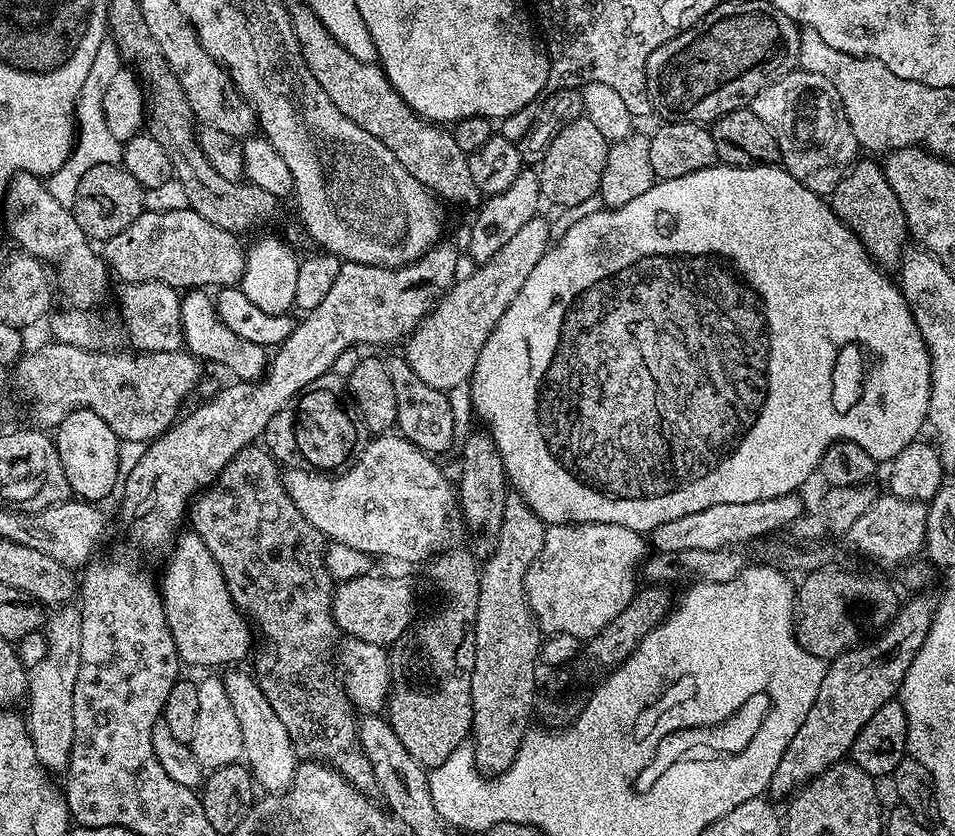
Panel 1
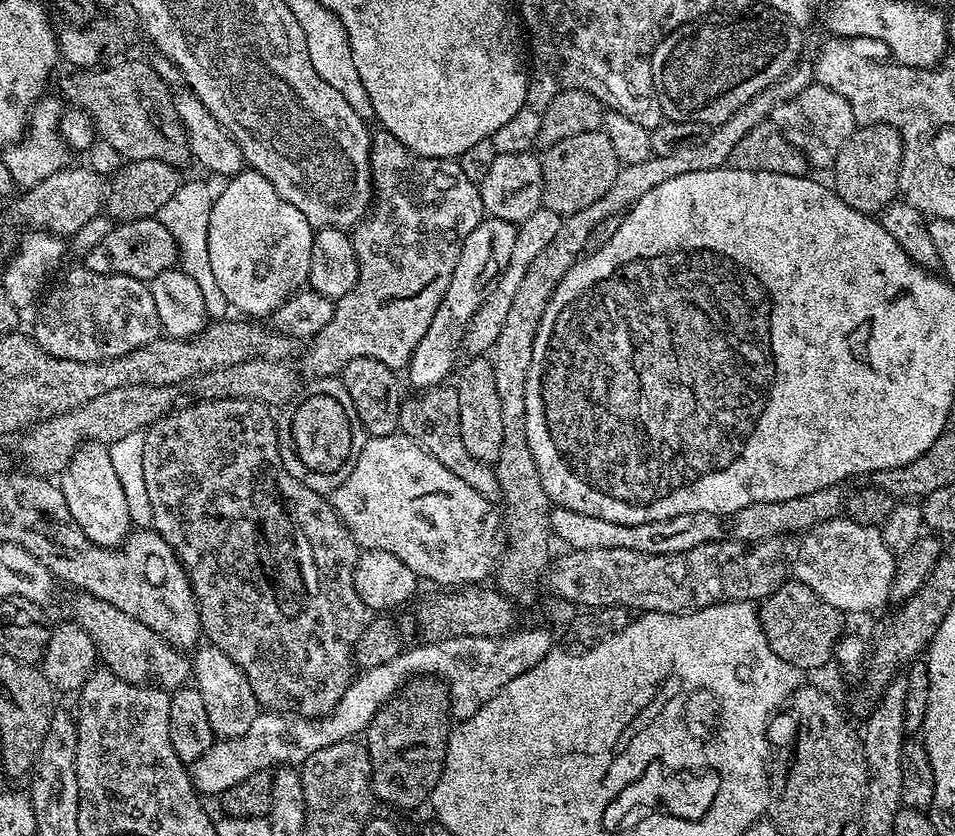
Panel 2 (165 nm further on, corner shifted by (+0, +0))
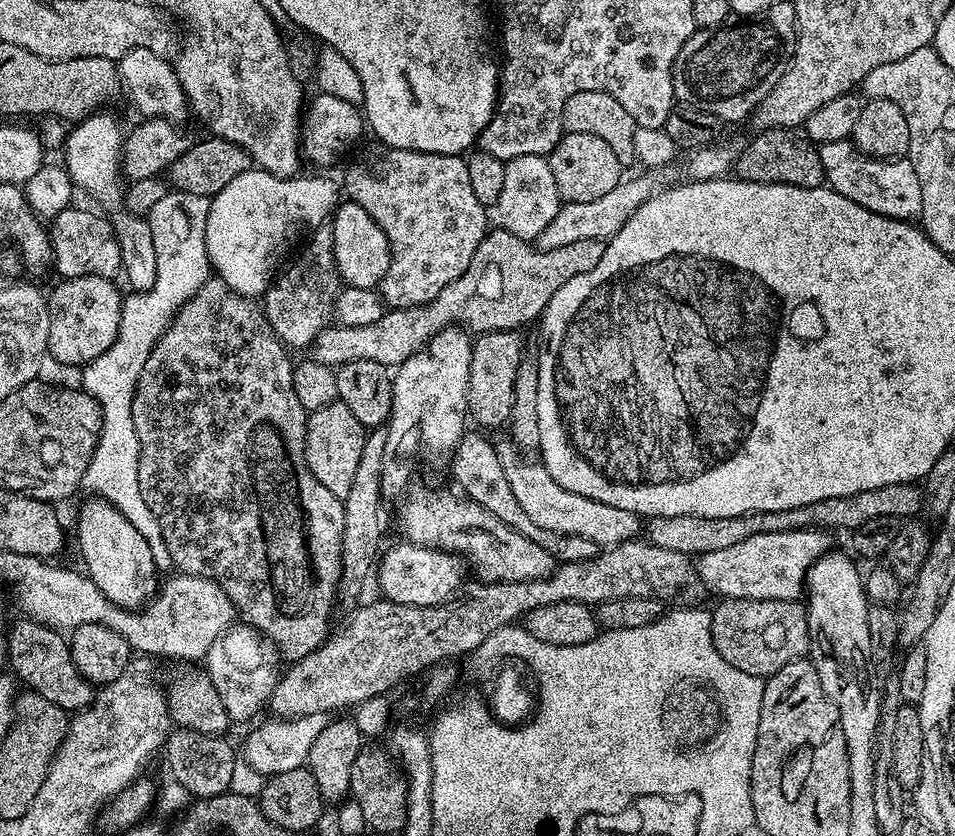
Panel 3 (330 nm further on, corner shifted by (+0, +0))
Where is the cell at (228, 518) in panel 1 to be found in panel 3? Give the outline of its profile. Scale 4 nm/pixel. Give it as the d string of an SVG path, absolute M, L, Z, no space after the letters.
M209 278L201 286L201 288L193 294L193 296L177 310L176 315L172 317L172 321L168 324L168 329L158 338L158 342L150 350L150 354L146 358L146 366L142 366L142 374L136 383L134 390L134 402L132 403L132 417L134 418L134 430L138 434L138 446L140 447L140 457L138 458L138 490L142 490L142 498L146 502L146 506L150 510L150 514L154 514L154 518L160 527L162 538L166 542L166 550L170 550L170 558L173 565L183 575L201 576L207 580L213 580L221 590L226 594L226 598L230 598L235 615L249 628L255 628L257 632L261 632L266 638L270 638L276 644L276 650L280 653L285 661L295 662L306 658L306 654L310 654L314 649L320 647L330 635L328 629L328 619L332 616L332 607L338 604L338 585L340 582L340 543L342 542L342 528L344 526L344 501L341 497L330 494L330 490L326 490L326 486L322 486L322 482L318 482L318 478L314 478L314 474L310 474L310 466L304 457L304 447L306 446L306 426L308 425L308 414L302 406L302 402L298 402L298 394L294 394L294 360L288 357L289 349L279 338L272 333L272 327L265 318L261 305L255 299L238 294L234 290L230 290L230 286L226 286L219 278Z

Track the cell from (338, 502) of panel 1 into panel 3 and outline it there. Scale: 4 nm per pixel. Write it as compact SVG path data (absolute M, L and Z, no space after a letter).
M420 488L417 492L411 492L403 497L404 505L400 508L400 528L404 531L405 541L420 544L423 548L442 548L463 558L469 565L472 563L476 567L475 575L484 582L526 582L546 578L555 570L558 561L550 554L550 550L542 550L538 542L518 534L518 530L506 526L506 522L498 522L498 518L494 518L490 510L478 506L478 502L468 499L467 496L455 491L447 492L444 488Z

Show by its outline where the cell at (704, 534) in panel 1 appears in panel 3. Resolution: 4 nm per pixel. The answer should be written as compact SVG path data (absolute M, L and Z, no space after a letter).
M511 439L499 441L496 444L496 453L522 510L526 510L528 517L537 526L542 526L542 530L554 530L554 534L578 534L578 538L590 538L590 542L601 549L613 548L623 540L635 540L641 535L642 520L635 512L618 510L618 506L606 506L606 502L598 502L594 498L586 498L558 486L558 482L550 478L543 463L525 458Z

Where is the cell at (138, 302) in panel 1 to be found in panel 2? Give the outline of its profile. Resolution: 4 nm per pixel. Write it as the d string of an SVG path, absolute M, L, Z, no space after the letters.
M77 266L70 269L65 274L64 281L53 292L52 290L53 288L39 301L35 309L36 325L30 332L38 346L42 346L42 350L54 354L57 358L70 358L74 362L109 360L122 354L130 354L130 350L138 350L138 346L146 346L146 342L161 335L158 311L155 310L154 298L151 297L151 290L145 281L129 276L107 276Z

